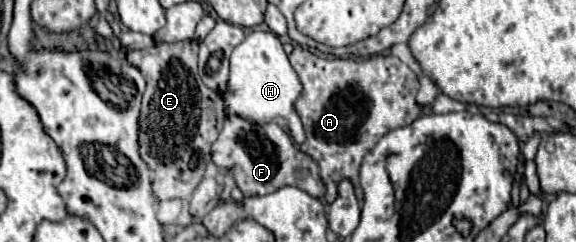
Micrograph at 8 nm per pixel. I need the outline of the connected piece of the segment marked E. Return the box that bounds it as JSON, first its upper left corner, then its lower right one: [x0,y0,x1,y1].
[127,41,219,199]

